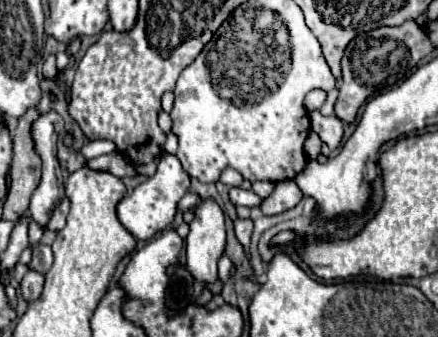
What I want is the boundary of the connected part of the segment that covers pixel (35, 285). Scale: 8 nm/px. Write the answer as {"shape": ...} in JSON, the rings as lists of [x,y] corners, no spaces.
{"shape":[[[32,270],[26,272],[24,280],[20,282],[20,290],[22,290],[22,296],[24,296],[24,300],[26,300],[28,304],[32,304],[32,302],[36,302],[36,300],[40,298],[40,294],[42,294],[42,284],[44,284],[44,276],[42,276],[42,274],[32,272]]]}

